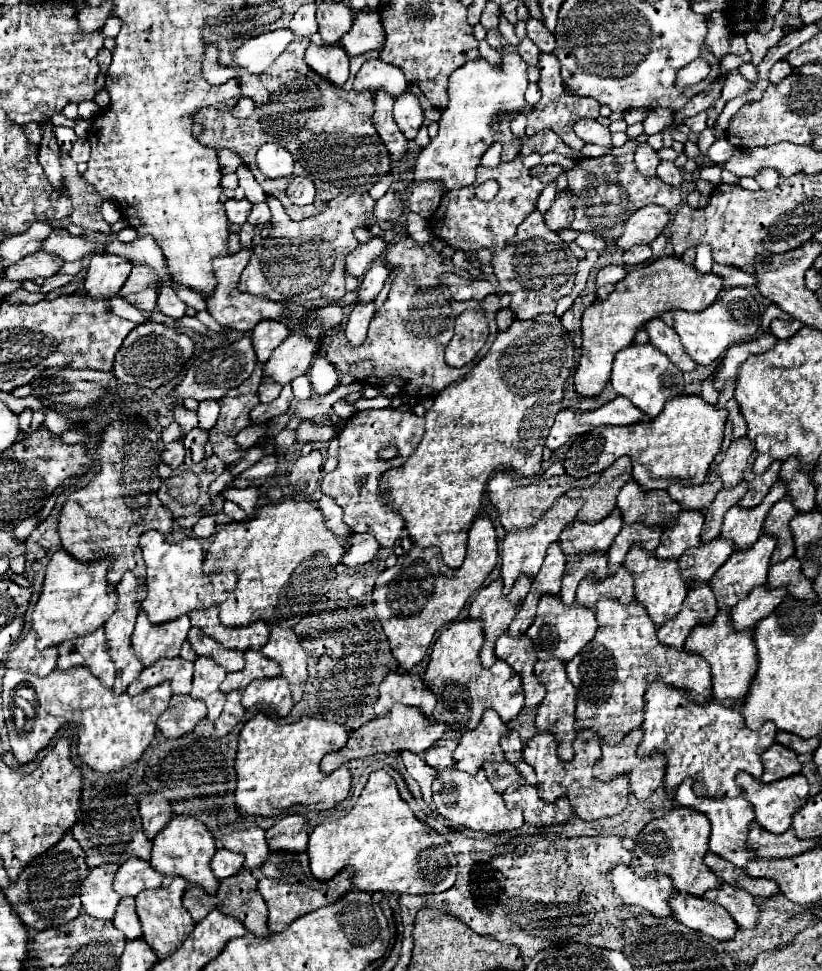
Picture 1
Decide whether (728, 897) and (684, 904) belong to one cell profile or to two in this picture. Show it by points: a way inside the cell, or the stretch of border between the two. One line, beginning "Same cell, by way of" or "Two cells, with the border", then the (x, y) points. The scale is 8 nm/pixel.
Two cells, with the border (703, 896), (703, 899), (723, 906), (740, 928)

